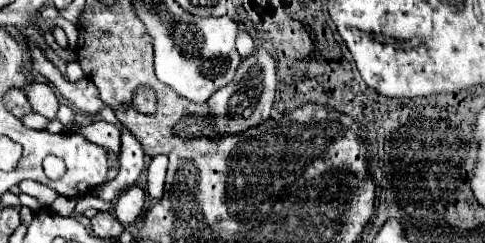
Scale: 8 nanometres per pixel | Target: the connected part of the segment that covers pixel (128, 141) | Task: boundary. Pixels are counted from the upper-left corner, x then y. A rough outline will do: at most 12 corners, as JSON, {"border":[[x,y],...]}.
{"border":[[121,127],[119,175],[99,189],[99,199],[117,199],[143,171],[141,143]]}

